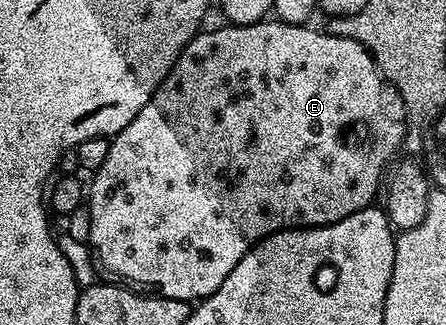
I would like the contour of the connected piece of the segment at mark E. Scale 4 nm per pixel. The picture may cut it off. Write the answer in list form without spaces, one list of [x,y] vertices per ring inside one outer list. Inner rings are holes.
[[[262,20],[252,23],[250,26],[232,24],[223,26],[222,30],[207,31],[208,29],[206,29],[204,32],[198,33],[197,37],[189,41],[187,48],[183,48],[179,60],[171,68],[171,72],[163,80],[163,84],[159,84],[159,88],[153,93],[151,100],[147,100],[147,104],[143,104],[143,108],[139,108],[139,116],[135,116],[135,120],[131,120],[131,124],[127,124],[127,128],[123,128],[113,135],[107,148],[107,160],[103,160],[103,164],[99,164],[99,168],[92,171],[91,178],[93,178],[93,183],[90,181],[87,186],[87,211],[89,210],[89,236],[87,236],[87,242],[92,249],[94,259],[99,263],[100,269],[102,271],[103,269],[110,270],[117,277],[114,279],[124,280],[126,283],[138,282],[141,285],[138,287],[141,288],[154,286],[157,289],[154,291],[162,298],[174,298],[175,300],[183,300],[190,304],[196,303],[198,300],[210,298],[219,288],[219,284],[223,284],[223,280],[227,280],[227,276],[231,276],[231,268],[235,268],[235,264],[239,264],[239,260],[243,260],[245,253],[256,242],[262,242],[267,236],[277,234],[281,230],[300,230],[311,226],[326,226],[332,222],[343,220],[343,216],[351,216],[351,212],[359,212],[363,207],[370,205],[374,201],[373,197],[376,194],[378,197],[379,191],[383,186],[383,171],[394,161],[393,153],[400,148],[401,141],[405,138],[405,130],[407,131],[405,105],[399,96],[399,92],[390,82],[385,81],[385,75],[377,69],[373,55],[366,50],[363,44],[359,44],[350,38],[341,38],[337,34],[326,32],[324,29],[321,29],[322,31],[312,30],[312,25],[309,24],[292,26],[286,22]]]

